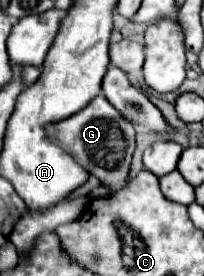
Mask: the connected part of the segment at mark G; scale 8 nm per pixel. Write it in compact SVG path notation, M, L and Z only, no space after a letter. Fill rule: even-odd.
M103 96L93 98L83 110L75 112L73 116L47 124L45 134L53 144L61 146L89 174L95 174L111 190L119 190L127 182L129 164L135 150L135 130L133 124L121 118L121 114L117 114L117 110L113 110L113 106Z

